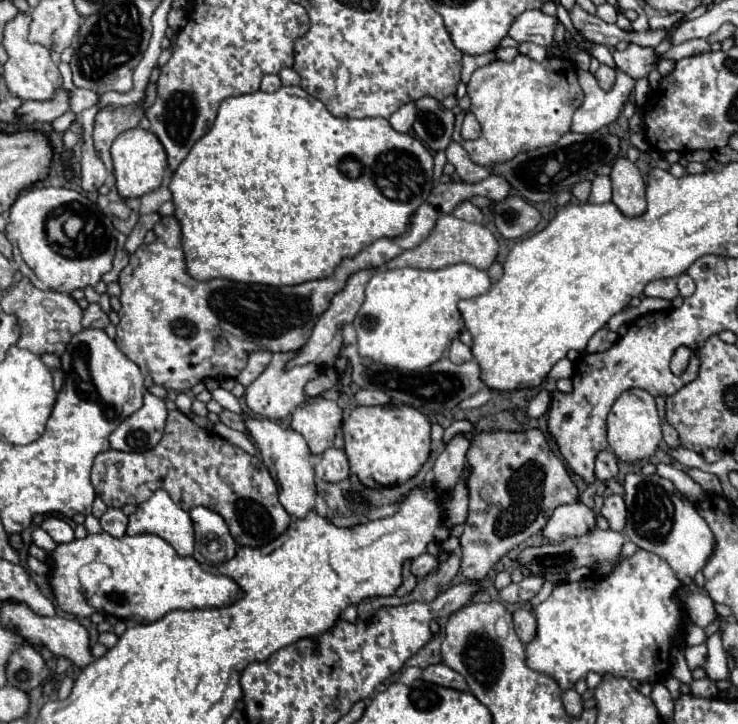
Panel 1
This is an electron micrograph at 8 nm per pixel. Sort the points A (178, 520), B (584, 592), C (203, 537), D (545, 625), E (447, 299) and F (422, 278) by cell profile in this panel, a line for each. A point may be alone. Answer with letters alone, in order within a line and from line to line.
A
B D
C
E F

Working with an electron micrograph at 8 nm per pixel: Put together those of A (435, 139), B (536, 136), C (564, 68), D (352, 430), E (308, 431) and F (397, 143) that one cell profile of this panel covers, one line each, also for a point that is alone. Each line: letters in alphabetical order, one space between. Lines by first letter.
A
B C
D
E
F

